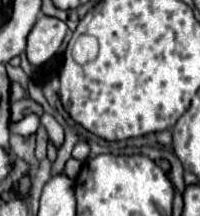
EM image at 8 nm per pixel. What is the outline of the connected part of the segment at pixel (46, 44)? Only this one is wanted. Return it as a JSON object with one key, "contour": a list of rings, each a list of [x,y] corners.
{"contour":[[[41,17],[33,25],[27,37],[27,59],[31,65],[39,67],[47,63],[61,47],[67,25],[55,17]]]}

